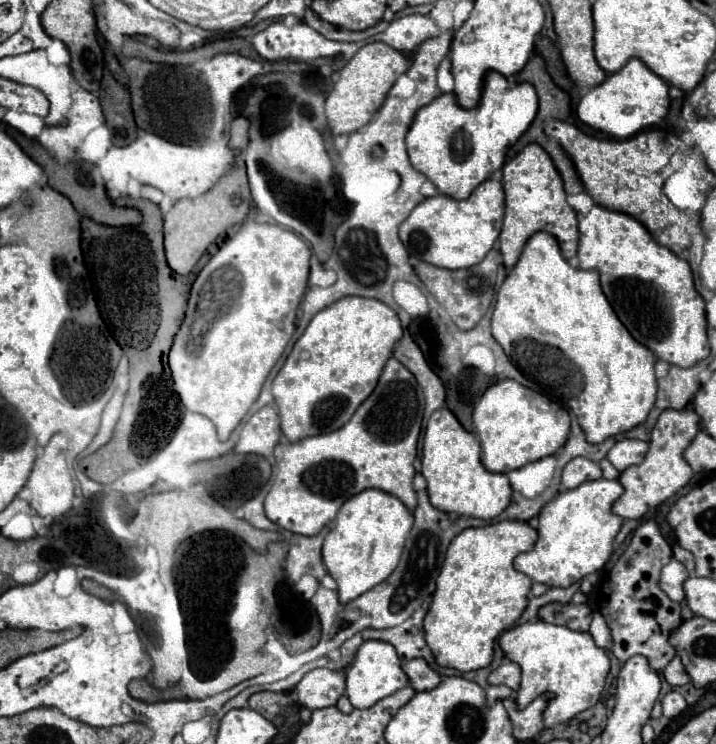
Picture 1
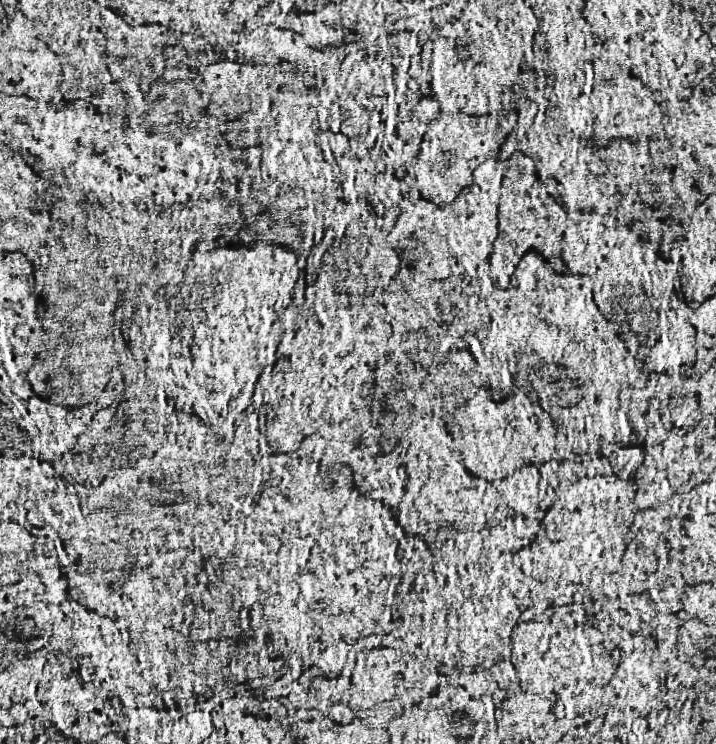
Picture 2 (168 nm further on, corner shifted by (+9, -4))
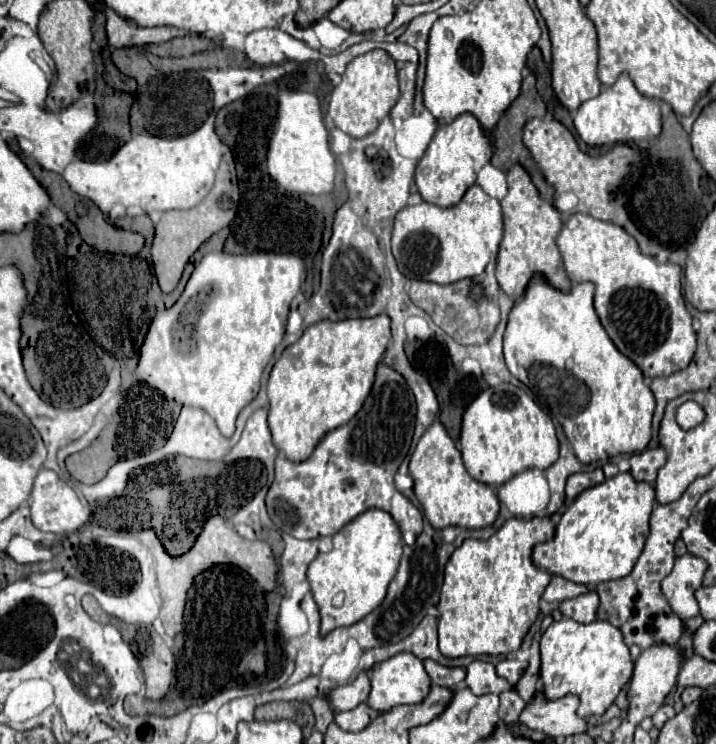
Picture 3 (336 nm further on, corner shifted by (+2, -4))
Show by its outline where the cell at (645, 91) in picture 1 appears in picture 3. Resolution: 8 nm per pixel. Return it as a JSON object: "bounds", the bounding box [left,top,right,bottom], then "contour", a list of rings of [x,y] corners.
{"bounds":[575,72,661,146],"contour":[[[623,72],[619,80],[613,86],[607,86],[601,90],[599,96],[583,102],[579,110],[575,112],[575,130],[579,132],[581,140],[589,146],[601,146],[601,144],[615,144],[615,142],[627,142],[637,144],[643,140],[651,140],[659,136],[661,132],[661,108],[657,100],[643,96],[633,80]]]}

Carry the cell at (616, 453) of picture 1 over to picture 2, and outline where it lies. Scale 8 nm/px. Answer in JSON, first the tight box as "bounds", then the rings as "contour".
{"bounds":[610,444,644,480],"contour":[[[630,444],[620,446],[610,456],[612,468],[616,476],[620,476],[622,480],[634,480],[634,472],[642,464],[642,460],[644,460],[644,450],[640,446],[630,446]]]}

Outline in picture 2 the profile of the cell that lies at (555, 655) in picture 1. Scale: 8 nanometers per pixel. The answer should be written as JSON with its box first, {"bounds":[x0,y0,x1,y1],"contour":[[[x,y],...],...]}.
{"bounds":[510,620,610,718],"contour":[[[528,620],[520,622],[510,632],[512,642],[512,660],[518,668],[518,676],[524,684],[524,692],[530,694],[554,694],[556,706],[554,716],[558,718],[574,718],[592,708],[592,704],[598,700],[610,670],[610,654],[602,646],[602,632],[592,626],[590,622],[576,624],[576,626],[564,626],[556,620]]]}

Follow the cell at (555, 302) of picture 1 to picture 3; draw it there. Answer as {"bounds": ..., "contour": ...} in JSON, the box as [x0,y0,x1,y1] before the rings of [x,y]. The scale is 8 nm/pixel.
{"bounds":[503,274,655,464],"contour":[[[535,274],[523,296],[515,300],[503,336],[503,354],[509,372],[521,380],[539,402],[547,402],[551,414],[561,422],[575,456],[583,464],[607,460],[617,454],[643,452],[651,440],[651,418],[655,410],[655,396],[645,384],[641,368],[633,360],[627,360],[607,336],[595,312],[593,294],[595,284],[591,282],[575,284],[569,292],[563,292],[551,286],[543,274]]]}

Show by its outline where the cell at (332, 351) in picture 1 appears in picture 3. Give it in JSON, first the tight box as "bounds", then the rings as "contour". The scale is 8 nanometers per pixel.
{"bounds":[269,314,391,462],"contour":[[[379,314],[373,318],[355,318],[355,320],[321,320],[309,326],[303,336],[285,348],[281,358],[275,362],[269,384],[269,428],[273,434],[273,444],[281,450],[289,460],[303,462],[311,456],[315,444],[333,428],[349,422],[363,406],[369,396],[375,380],[375,368],[383,358],[387,344],[391,340],[391,318],[387,314]]]}

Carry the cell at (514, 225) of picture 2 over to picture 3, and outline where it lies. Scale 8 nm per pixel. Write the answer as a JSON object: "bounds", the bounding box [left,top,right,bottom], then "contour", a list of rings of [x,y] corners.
{"bounds":[497,164,571,298],"contour":[[[515,164],[507,172],[507,184],[509,184],[509,192],[501,200],[503,218],[505,218],[505,234],[503,234],[499,256],[497,256],[497,282],[501,290],[511,298],[519,298],[527,282],[531,280],[531,276],[535,272],[541,272],[549,280],[551,286],[567,292],[571,288],[571,280],[565,272],[563,258],[555,242],[563,228],[561,212],[553,204],[547,204],[541,198],[539,190],[531,182],[531,176],[521,164]]]}

